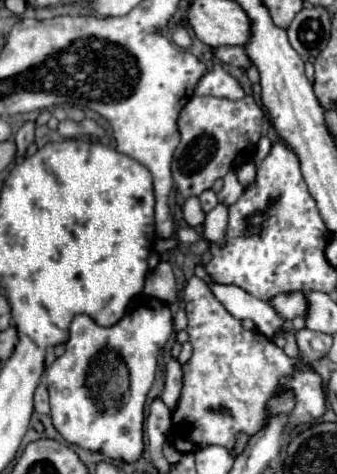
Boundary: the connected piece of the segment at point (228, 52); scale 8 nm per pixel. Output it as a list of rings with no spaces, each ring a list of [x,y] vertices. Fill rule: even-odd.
[[[219,47],[219,49],[213,49],[213,53],[217,55],[219,61],[229,63],[233,67],[239,67],[243,71],[253,65],[253,61],[249,59],[249,55],[243,47]]]

